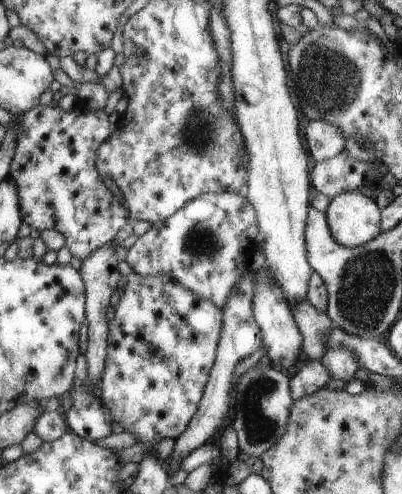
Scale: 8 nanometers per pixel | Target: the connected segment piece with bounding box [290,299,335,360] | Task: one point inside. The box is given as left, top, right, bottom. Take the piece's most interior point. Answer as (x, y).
(314, 325)

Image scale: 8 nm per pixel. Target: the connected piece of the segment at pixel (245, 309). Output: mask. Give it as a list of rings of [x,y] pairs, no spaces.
[[[251,274],[240,277],[240,282],[232,289],[232,294],[228,297],[226,304],[222,308],[222,330],[218,339],[217,356],[214,360],[213,370],[210,372],[209,382],[202,392],[201,402],[193,418],[187,423],[186,430],[176,439],[172,453],[169,456],[171,464],[169,474],[171,476],[179,468],[179,463],[194,449],[207,442],[209,436],[213,435],[217,428],[221,426],[223,417],[226,416],[229,400],[233,398],[231,386],[231,375],[237,362],[249,356],[262,346],[262,336],[257,323],[252,315],[252,288]]]

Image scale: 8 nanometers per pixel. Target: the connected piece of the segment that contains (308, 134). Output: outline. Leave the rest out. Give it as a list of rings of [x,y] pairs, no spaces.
[[[309,121],[304,128],[304,138],[315,162],[331,158],[341,152],[346,139],[337,127],[323,121]]]

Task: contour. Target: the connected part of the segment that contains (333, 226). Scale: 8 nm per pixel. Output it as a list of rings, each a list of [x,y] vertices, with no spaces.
[[[350,190],[335,195],[324,215],[330,235],[344,247],[362,245],[380,233],[381,210],[367,191]]]

